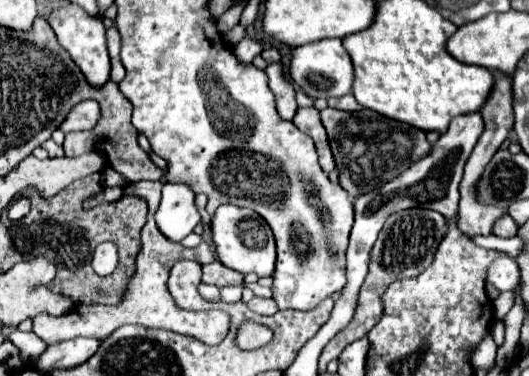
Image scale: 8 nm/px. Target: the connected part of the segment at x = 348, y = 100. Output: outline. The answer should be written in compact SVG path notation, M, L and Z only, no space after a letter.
M350 93L344 95L344 97L330 97L328 99L328 107L342 109L342 111L358 111L358 109L362 109L362 105Z

